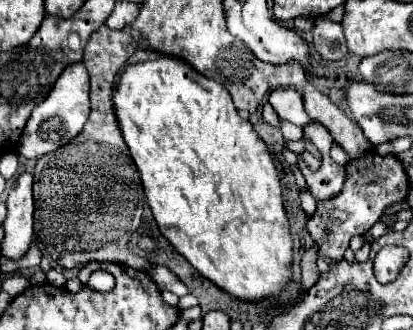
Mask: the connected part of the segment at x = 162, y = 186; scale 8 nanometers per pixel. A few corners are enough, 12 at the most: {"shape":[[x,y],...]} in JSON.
{"shape":[[136,50],[112,104],[160,232],[236,298],[292,236],[230,92]]}

